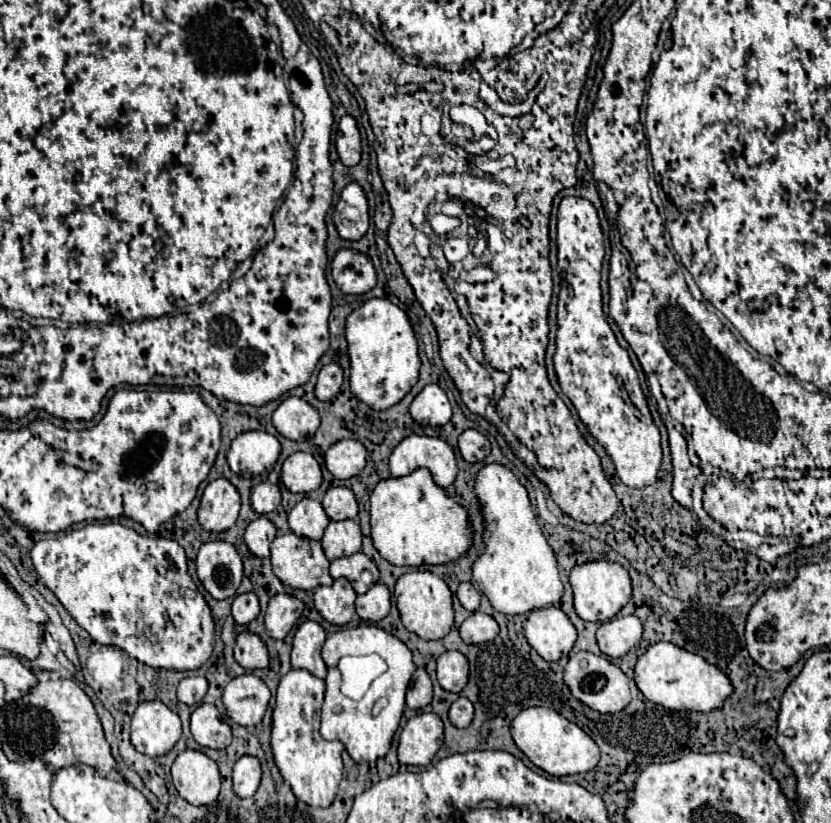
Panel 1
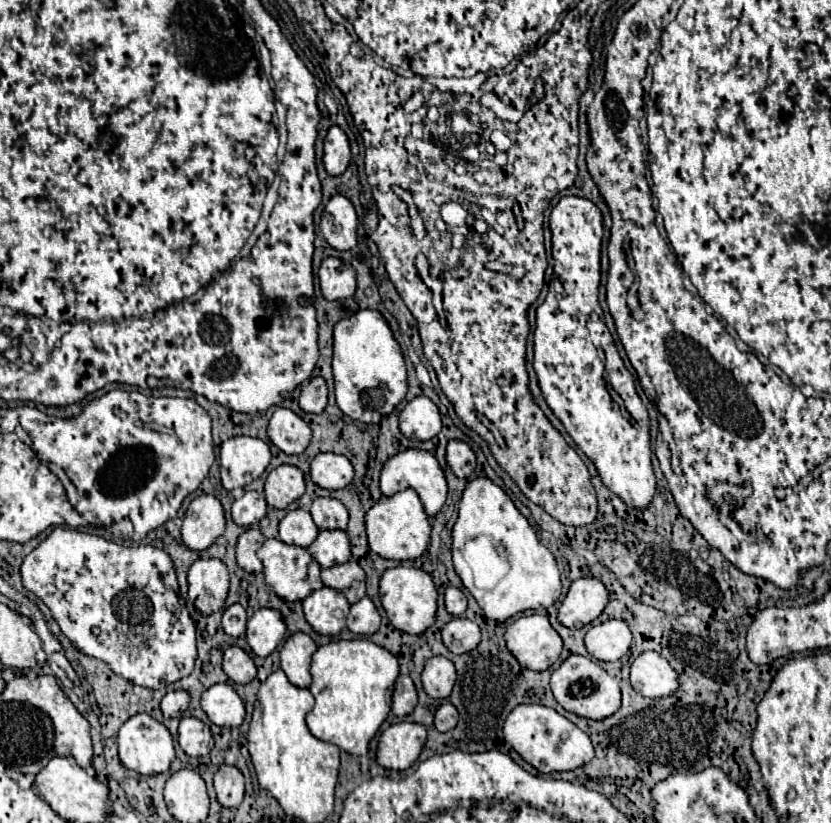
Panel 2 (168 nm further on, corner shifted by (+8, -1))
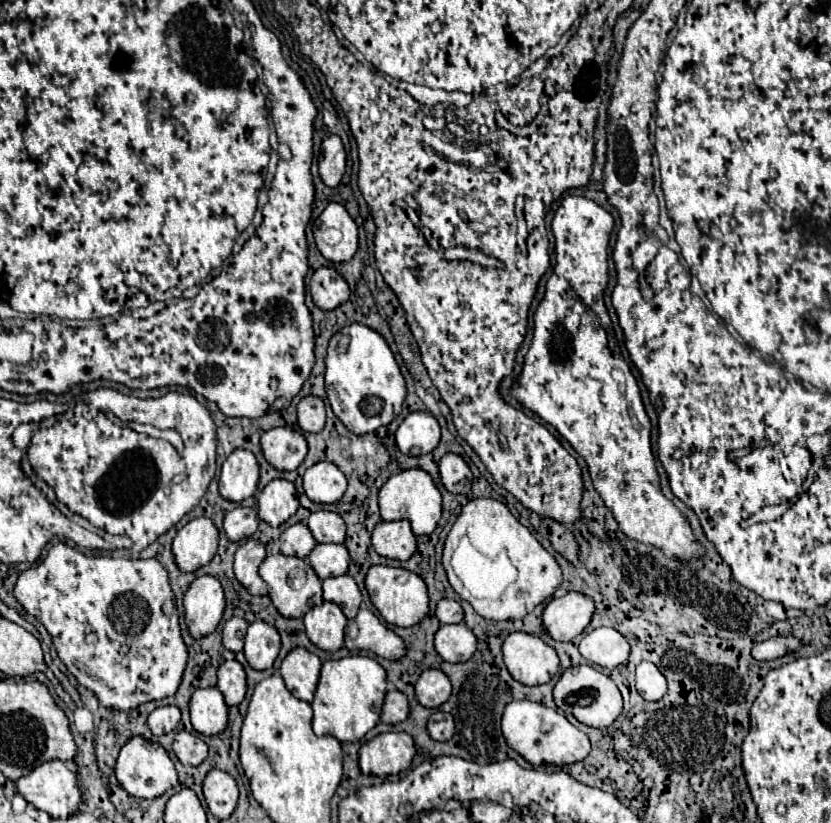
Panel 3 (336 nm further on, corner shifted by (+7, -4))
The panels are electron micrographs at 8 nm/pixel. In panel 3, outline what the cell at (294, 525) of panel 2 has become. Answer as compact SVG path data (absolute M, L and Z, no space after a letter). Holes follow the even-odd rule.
M297 522L289 528L285 528L281 534L281 552L287 556L305 558L315 548L315 544L317 542L315 542L311 530L303 522Z

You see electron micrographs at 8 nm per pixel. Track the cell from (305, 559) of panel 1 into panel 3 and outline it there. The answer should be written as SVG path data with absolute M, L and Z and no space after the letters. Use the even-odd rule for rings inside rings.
M269 552L267 558L259 566L259 574L269 586L269 596L275 604L275 608L283 616L303 616L311 606L321 604L323 590L321 590L321 578L315 574L315 570L297 556L285 556L281 552Z

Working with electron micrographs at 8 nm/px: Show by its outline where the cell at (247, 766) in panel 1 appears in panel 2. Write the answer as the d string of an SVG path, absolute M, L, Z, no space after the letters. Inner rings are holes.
M222 765L214 775L216 799L222 807L238 807L244 797L244 777L234 765Z

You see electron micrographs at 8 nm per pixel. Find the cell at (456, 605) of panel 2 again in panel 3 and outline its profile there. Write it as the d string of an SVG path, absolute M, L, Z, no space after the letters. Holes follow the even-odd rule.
M443 598L437 604L437 618L441 624L459 624L463 622L463 608L457 600Z

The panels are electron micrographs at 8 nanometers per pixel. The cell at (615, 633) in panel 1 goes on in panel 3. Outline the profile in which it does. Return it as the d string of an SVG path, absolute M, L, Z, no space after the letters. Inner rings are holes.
M595 628L579 644L579 652L583 658L599 664L601 668L613 670L615 666L627 662L629 658L629 642L615 628Z

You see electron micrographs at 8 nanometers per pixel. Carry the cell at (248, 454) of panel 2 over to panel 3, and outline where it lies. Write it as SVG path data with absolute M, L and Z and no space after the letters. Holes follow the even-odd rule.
M233 450L223 462L219 492L225 500L241 502L255 494L259 482L259 462L251 450Z

